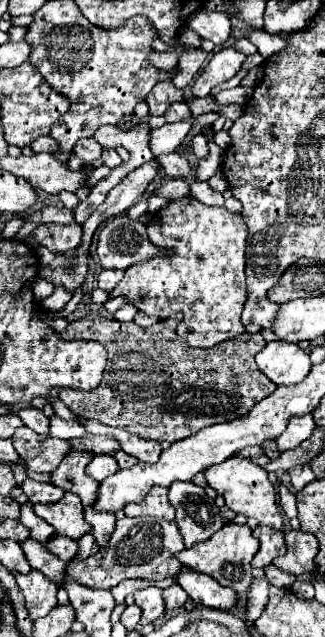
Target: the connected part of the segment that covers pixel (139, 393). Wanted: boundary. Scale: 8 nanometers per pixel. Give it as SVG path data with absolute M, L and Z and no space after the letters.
M87 314L81 320L73 320L65 330L67 338L95 340L107 348L107 368L101 384L93 392L75 392L63 390L61 400L81 418L97 420L107 426L115 426L155 442L177 442L201 428L213 426L217 422L229 422L237 416L247 414L253 404L267 398L277 386L257 368L255 354L267 344L261 334L247 334L233 340L225 340L213 348L191 348L177 336L175 330L167 328L165 322L159 322L151 328L141 328L135 322L117 322L115 318L103 314Z

